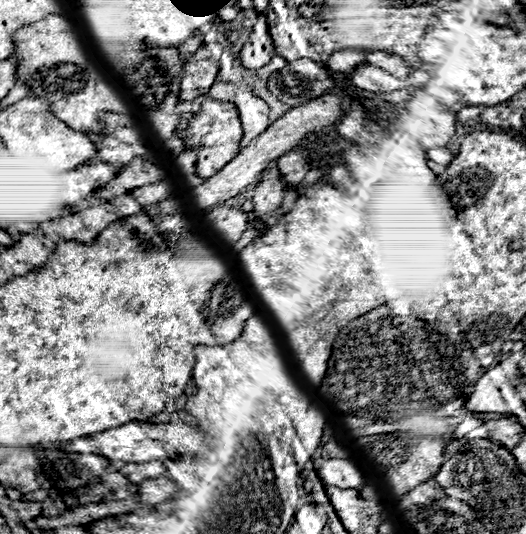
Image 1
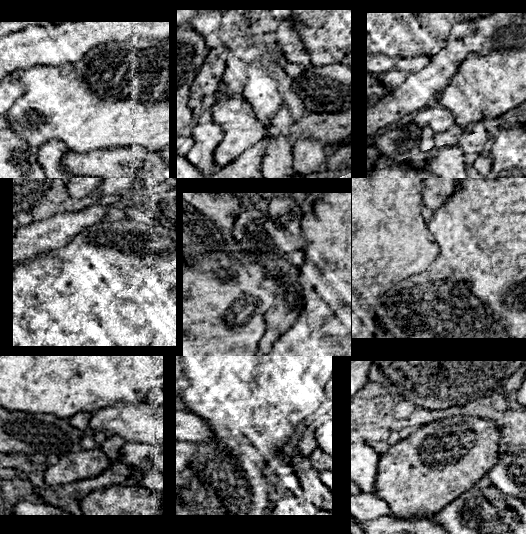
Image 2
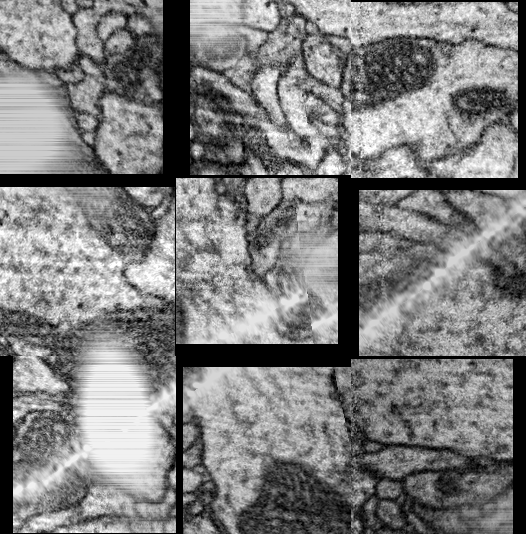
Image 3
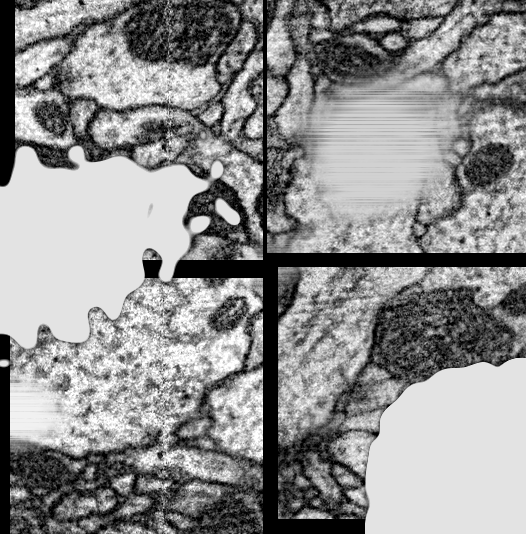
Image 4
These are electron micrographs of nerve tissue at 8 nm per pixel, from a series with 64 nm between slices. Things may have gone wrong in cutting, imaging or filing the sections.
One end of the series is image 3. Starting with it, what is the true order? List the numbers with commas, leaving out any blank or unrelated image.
3, 1, 2, 4

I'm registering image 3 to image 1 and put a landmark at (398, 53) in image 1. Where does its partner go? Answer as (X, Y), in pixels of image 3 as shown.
(103, 10)

